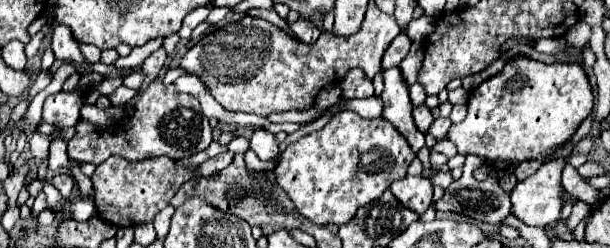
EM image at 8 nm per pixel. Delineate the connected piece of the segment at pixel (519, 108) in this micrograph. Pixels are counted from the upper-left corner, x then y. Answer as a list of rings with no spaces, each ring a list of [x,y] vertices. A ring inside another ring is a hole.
[[[516,56],[502,72],[470,92],[468,116],[450,126],[448,140],[458,146],[460,154],[476,154],[486,162],[544,162],[576,134],[578,126],[590,116],[592,104],[594,96],[582,66],[542,64],[526,56]]]

